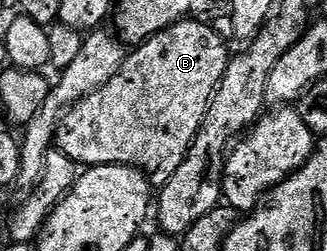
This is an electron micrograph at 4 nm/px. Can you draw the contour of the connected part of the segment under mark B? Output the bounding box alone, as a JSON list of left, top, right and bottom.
[54,20,229,188]

